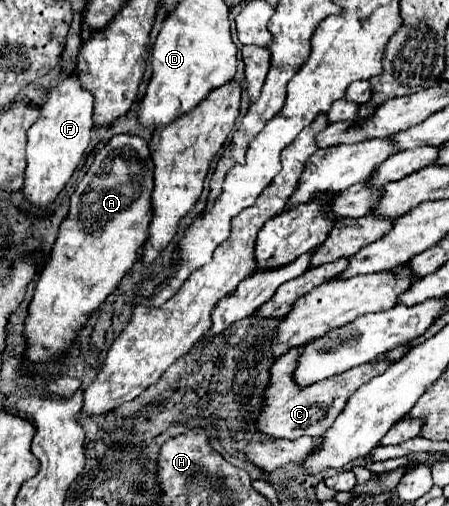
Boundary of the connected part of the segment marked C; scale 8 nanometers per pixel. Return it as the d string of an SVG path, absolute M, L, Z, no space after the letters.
M290 350L290 354L284 354L282 358L278 358L272 368L270 368L270 382L264 390L264 402L262 402L262 412L260 416L254 420L256 430L260 430L262 434L268 434L272 438L282 438L282 440L294 440L298 436L320 436L326 432L326 428L334 422L336 414L342 412L346 400L350 398L350 394L354 394L354 390L358 390L358 386L366 384L370 378L382 374L390 364L388 362L368 362L362 364L354 370L348 370L346 374L336 374L334 378L316 382L304 390L298 390L298 386L294 386L292 380L292 370L296 366L296 358L298 358L300 350Z

